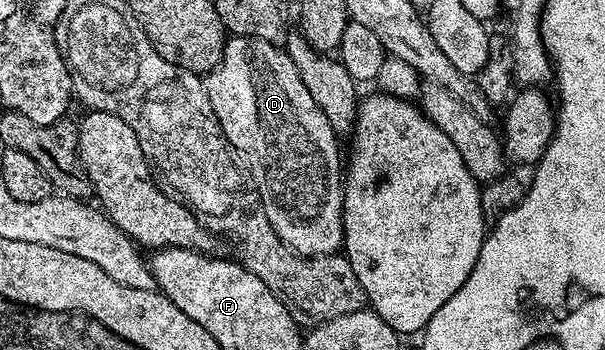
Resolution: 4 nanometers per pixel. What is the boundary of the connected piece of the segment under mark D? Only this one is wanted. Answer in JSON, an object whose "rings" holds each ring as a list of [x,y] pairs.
{"rings":[[[230,37],[226,41],[221,59],[217,61],[217,67],[210,70],[204,75],[205,91],[211,100],[211,108],[215,112],[215,116],[219,120],[219,124],[223,128],[223,132],[227,136],[227,140],[232,145],[234,151],[239,152],[240,157],[245,157],[244,165],[249,165],[248,173],[251,175],[252,185],[255,187],[257,194],[261,197],[263,204],[263,212],[267,212],[267,220],[271,220],[271,228],[275,228],[275,232],[279,236],[279,240],[283,240],[285,246],[291,247],[296,254],[303,254],[306,258],[318,258],[324,254],[335,254],[342,249],[345,240],[345,229],[343,228],[343,200],[345,199],[345,187],[343,185],[343,152],[337,147],[339,135],[333,130],[331,124],[328,123],[327,116],[323,114],[323,110],[315,104],[315,100],[311,98],[311,93],[300,80],[299,71],[292,63],[291,56],[286,54],[280,45],[268,42],[267,40],[259,40],[258,38],[239,38]]]}

